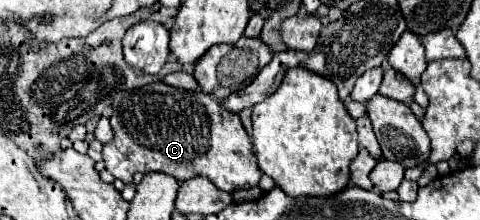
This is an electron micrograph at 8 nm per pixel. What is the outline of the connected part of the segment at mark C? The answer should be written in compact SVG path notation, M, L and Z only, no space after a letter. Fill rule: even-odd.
M153 82L137 90L119 92L113 98L113 116L111 126L115 132L115 140L103 146L103 162L105 168L123 182L133 182L133 174L141 172L165 172L175 176L179 182L189 180L193 176L209 178L219 190L233 192L233 190L249 190L259 184L261 170L257 166L257 158L251 148L251 140L239 120L237 114L227 112L221 108L215 96L203 94L199 90L187 92L181 88L167 86L163 82Z

